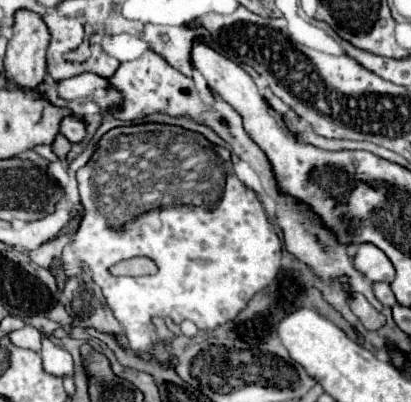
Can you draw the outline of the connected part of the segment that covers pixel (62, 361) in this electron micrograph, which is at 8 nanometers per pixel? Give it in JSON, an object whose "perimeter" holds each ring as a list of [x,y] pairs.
{"perimeter":[[[42,333],[42,351],[40,351],[42,359],[44,359],[44,369],[52,375],[64,377],[64,375],[72,375],[74,373],[74,361],[70,357],[70,353],[66,349],[54,347],[54,343]]]}

